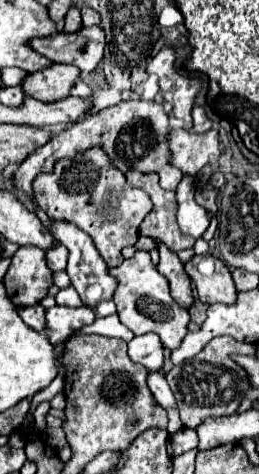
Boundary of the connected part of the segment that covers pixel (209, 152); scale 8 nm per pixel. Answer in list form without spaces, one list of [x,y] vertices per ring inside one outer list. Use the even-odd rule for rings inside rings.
[[[213,127],[207,133],[193,133],[187,129],[173,129],[169,137],[169,149],[173,153],[171,163],[187,175],[197,175],[197,171],[211,159],[219,159],[219,129]]]

